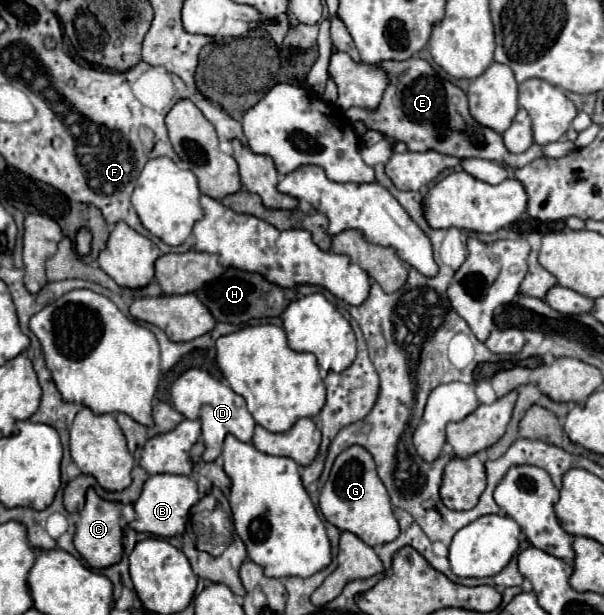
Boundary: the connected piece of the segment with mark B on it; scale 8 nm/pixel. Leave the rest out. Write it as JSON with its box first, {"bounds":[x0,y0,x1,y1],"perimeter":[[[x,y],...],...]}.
{"bounds":[129,474,199,538],"perimeter":[[[155,474],[149,476],[139,500],[135,502],[135,520],[129,524],[137,532],[149,532],[159,538],[171,538],[185,532],[189,510],[199,502],[197,482],[189,476],[175,476],[175,474]]]}

